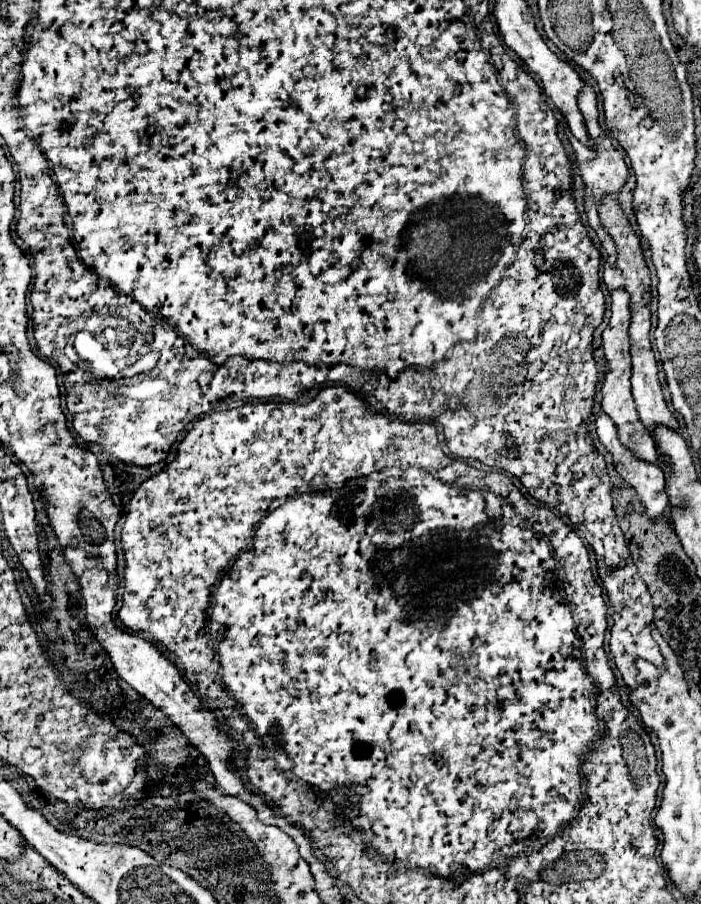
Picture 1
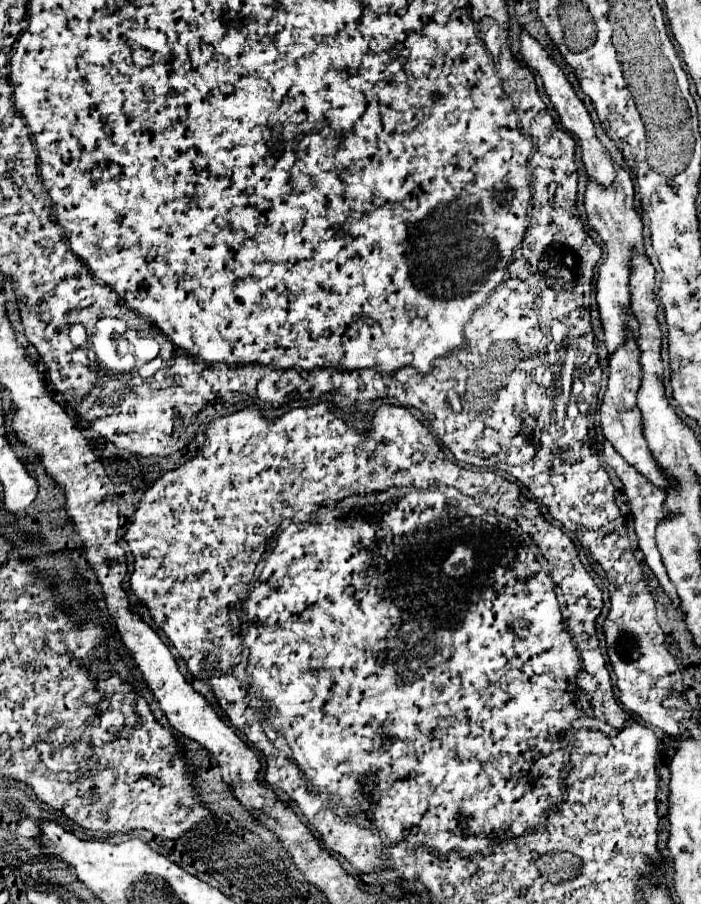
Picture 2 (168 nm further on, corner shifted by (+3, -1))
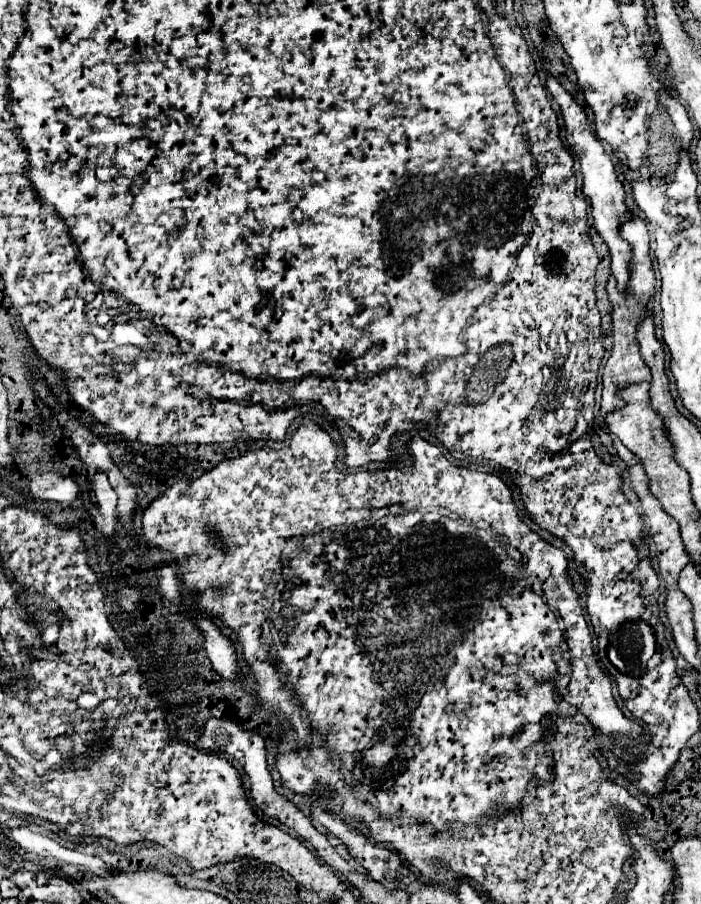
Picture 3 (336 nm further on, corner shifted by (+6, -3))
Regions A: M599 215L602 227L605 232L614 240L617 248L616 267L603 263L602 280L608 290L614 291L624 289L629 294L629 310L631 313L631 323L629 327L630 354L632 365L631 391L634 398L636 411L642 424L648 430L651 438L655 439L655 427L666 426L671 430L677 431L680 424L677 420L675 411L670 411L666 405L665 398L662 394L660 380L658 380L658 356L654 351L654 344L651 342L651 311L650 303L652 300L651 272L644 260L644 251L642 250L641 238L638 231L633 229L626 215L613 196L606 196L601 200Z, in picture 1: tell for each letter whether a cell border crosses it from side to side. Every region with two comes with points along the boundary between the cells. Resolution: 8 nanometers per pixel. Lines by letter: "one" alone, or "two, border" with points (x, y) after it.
A: one

